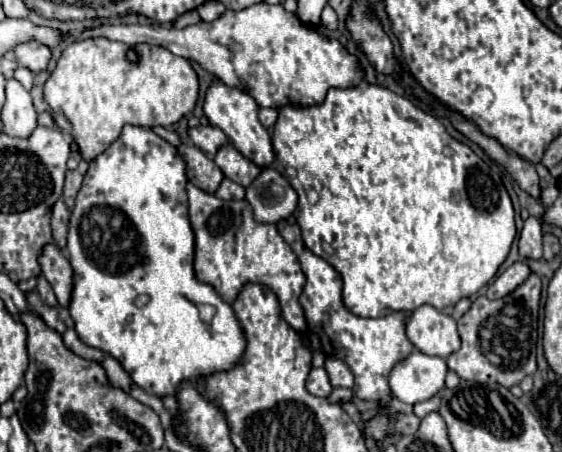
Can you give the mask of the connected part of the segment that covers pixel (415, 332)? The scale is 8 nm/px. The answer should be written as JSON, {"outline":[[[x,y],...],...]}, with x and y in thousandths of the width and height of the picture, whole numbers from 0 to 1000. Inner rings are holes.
{"outline":[[[749,675],[738,684],[724,701],[721,732],[728,754],[756,785],[792,794],[820,763],[810,710],[767,675]]]}

